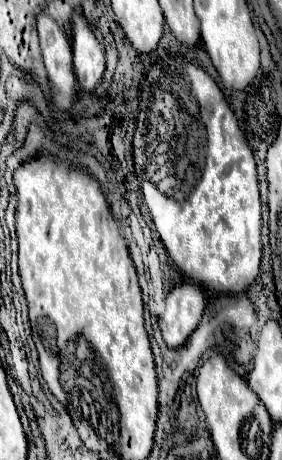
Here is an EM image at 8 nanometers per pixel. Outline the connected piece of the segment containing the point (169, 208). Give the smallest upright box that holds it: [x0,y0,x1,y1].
[132,55,262,291]

